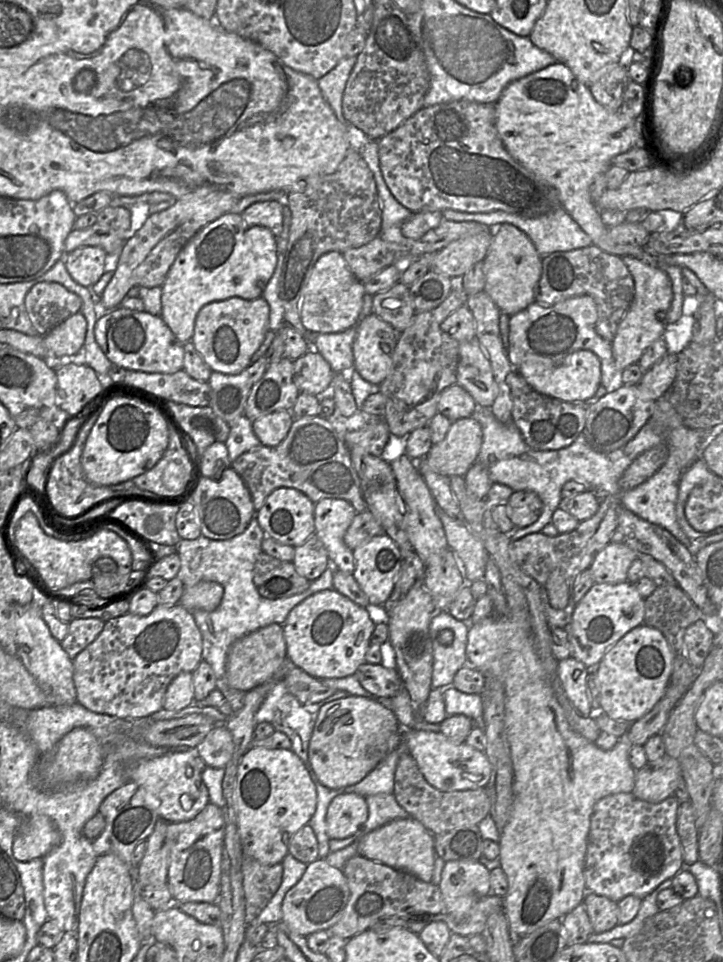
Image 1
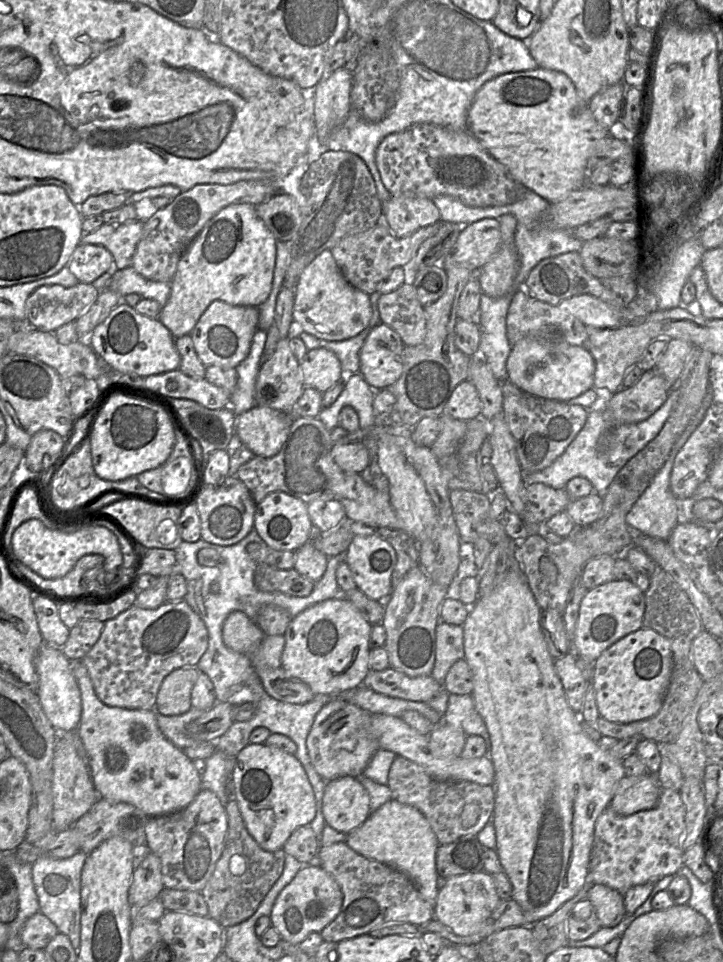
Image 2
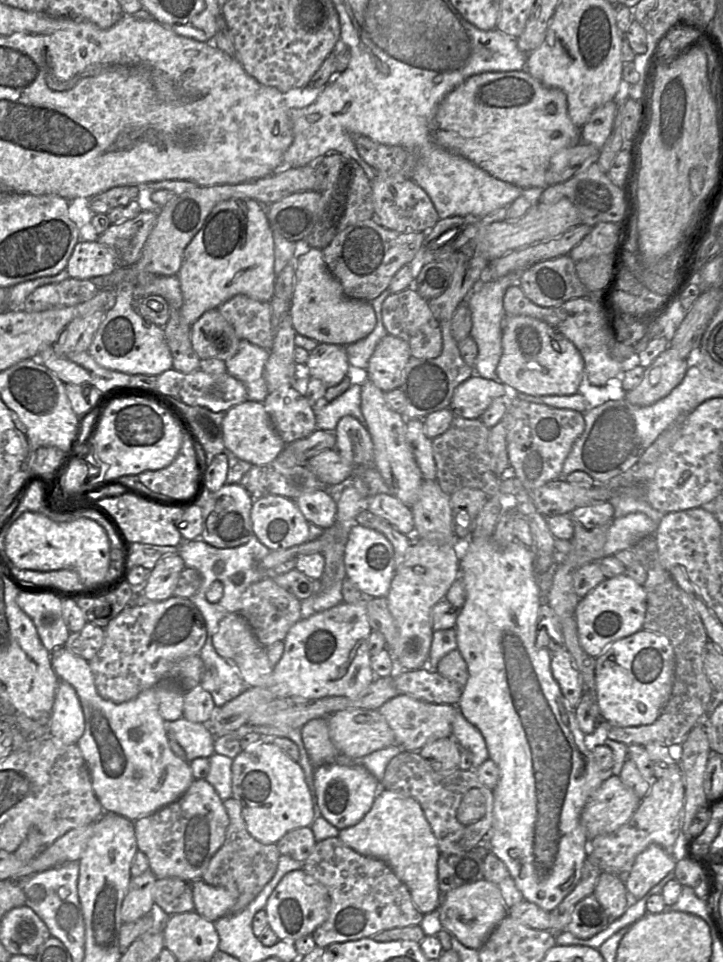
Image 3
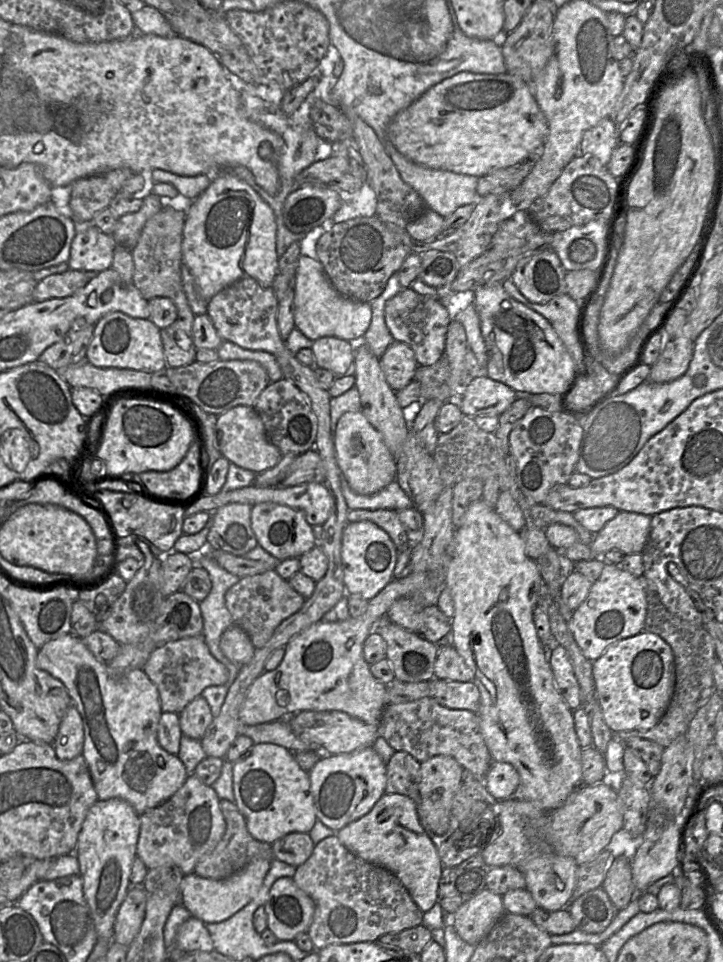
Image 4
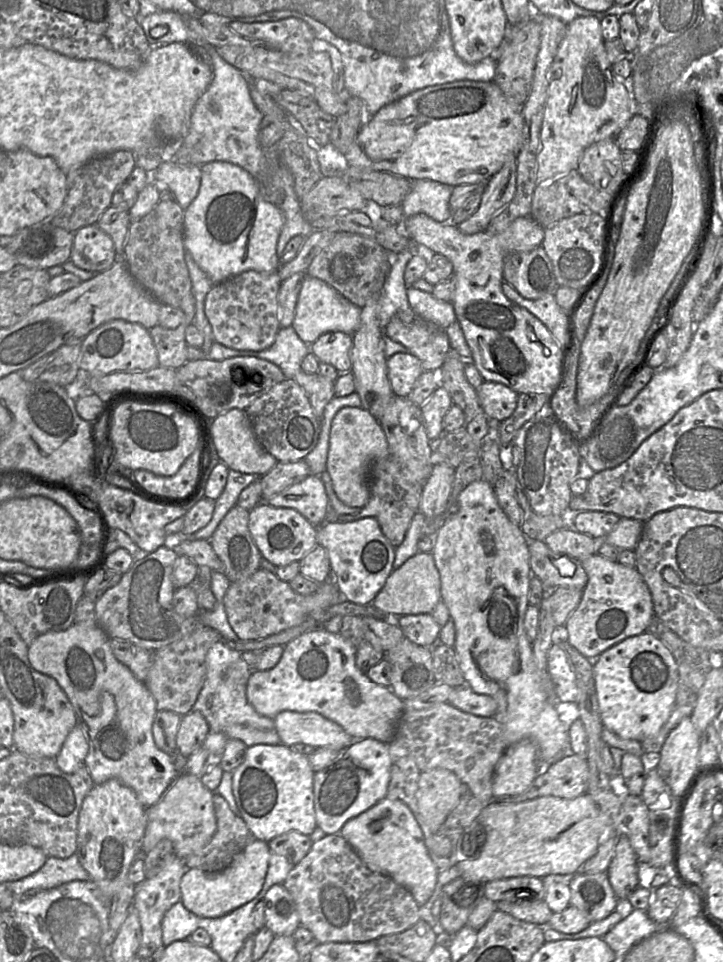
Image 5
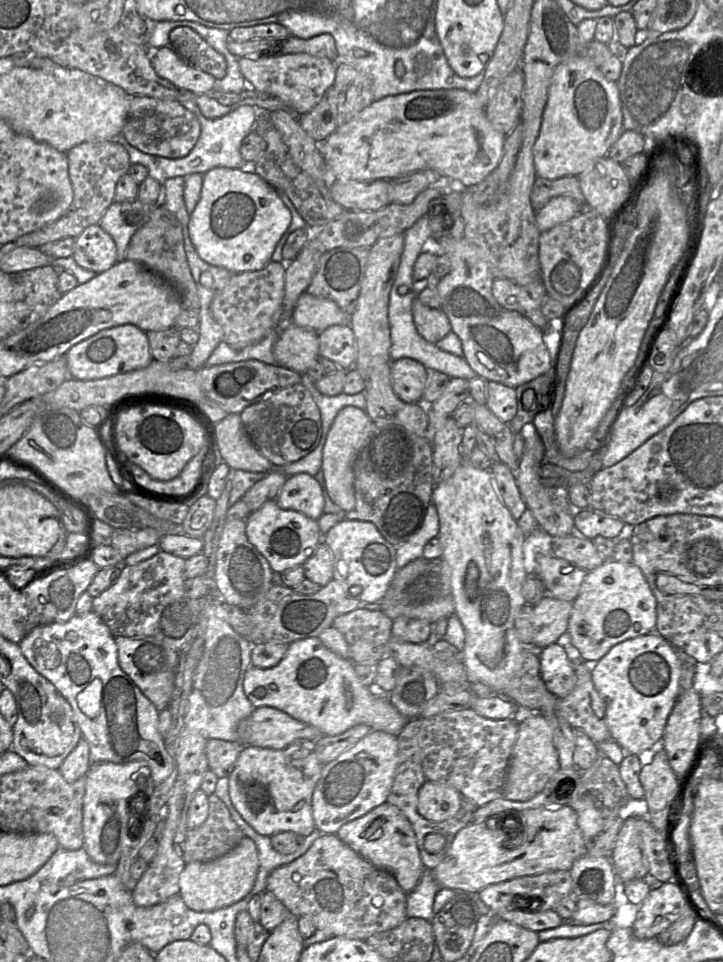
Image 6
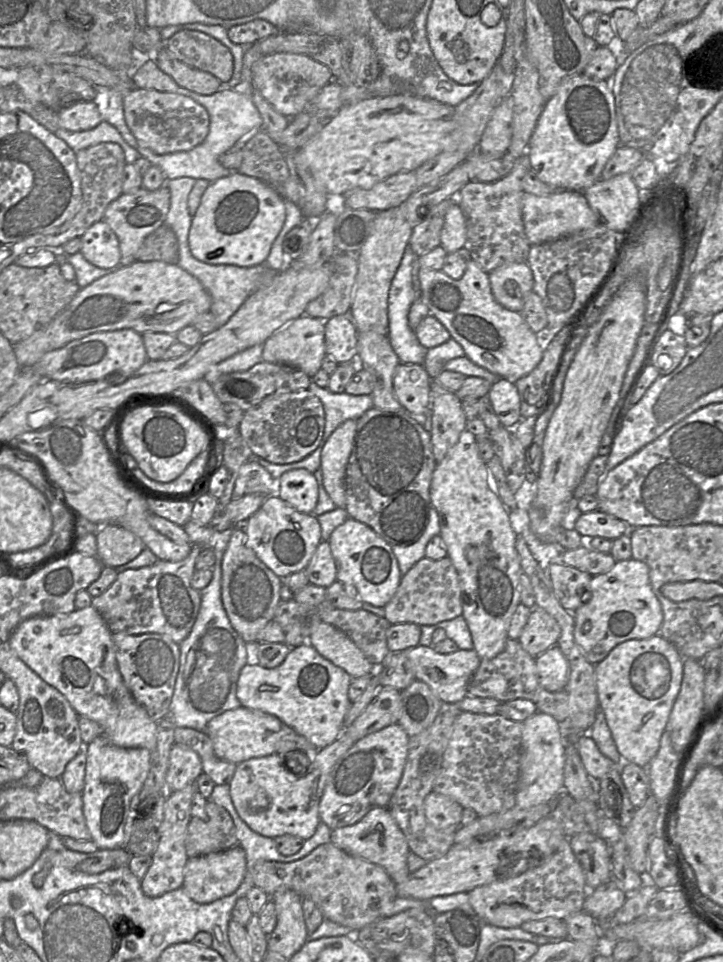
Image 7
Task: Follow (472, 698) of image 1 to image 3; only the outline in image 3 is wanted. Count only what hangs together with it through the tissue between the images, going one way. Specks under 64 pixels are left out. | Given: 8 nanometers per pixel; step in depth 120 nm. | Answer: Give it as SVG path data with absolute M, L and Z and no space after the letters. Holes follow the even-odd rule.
M458 710L452 724L452 737L462 750L470 752L473 769L489 759L485 740L481 733L470 724Z

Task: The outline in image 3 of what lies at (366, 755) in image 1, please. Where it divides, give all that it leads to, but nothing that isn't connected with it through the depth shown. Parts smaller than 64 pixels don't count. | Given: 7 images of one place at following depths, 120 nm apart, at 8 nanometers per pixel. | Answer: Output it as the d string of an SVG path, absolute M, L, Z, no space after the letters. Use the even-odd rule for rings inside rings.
M326 717L315 718L301 728L305 749L314 766L332 764L340 752L332 742Z

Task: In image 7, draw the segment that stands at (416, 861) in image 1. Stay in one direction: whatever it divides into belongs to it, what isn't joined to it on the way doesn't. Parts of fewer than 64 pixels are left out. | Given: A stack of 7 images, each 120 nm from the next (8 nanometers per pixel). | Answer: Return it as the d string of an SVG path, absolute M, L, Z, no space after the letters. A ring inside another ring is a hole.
M387 807L372 808L357 823L332 830L330 842L353 856L383 867L396 884L404 882L410 874L407 840Z

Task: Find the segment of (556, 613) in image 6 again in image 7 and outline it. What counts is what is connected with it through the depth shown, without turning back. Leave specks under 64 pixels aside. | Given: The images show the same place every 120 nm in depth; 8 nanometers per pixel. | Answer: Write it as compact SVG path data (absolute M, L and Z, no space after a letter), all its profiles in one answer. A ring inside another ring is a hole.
M540 607L531 608L528 621L518 638L522 648L537 657L557 644L561 628L555 618Z

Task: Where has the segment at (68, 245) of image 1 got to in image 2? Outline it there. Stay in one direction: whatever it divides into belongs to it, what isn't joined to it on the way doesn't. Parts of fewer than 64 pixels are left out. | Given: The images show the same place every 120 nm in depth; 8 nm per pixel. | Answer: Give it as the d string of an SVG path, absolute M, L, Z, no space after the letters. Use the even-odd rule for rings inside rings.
M133 220L120 224L103 224L91 233L84 233L81 243L101 245L113 256L119 270L131 266L132 257L142 236L144 222Z

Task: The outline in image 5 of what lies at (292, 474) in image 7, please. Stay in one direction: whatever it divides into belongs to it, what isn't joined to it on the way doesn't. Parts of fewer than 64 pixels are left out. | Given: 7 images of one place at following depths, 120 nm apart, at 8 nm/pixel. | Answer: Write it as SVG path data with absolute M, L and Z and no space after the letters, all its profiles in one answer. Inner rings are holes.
M309 475L264 502L272 507L294 509L315 527L328 520L328 496L318 475Z

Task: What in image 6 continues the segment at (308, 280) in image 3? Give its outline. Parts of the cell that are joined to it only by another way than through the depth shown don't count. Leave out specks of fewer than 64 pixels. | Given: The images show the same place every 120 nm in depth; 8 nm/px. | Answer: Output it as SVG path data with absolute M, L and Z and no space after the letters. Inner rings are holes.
M305 291L297 300L291 321L320 333L333 325L350 324L350 316L332 299L316 297Z

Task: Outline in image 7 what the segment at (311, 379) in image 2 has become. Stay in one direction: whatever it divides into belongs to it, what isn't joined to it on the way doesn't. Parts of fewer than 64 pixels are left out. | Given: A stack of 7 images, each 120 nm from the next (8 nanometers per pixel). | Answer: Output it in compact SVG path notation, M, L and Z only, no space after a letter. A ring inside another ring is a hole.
M351 314L337 315L325 322L326 354L335 358L337 363L356 362L358 357L358 330L352 321Z

